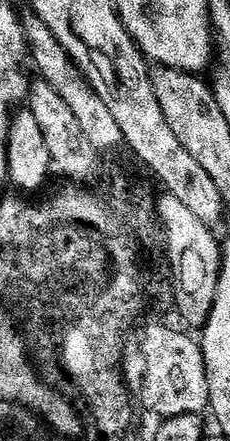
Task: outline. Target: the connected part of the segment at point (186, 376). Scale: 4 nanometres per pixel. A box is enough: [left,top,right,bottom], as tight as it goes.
[122,326,212,419]

